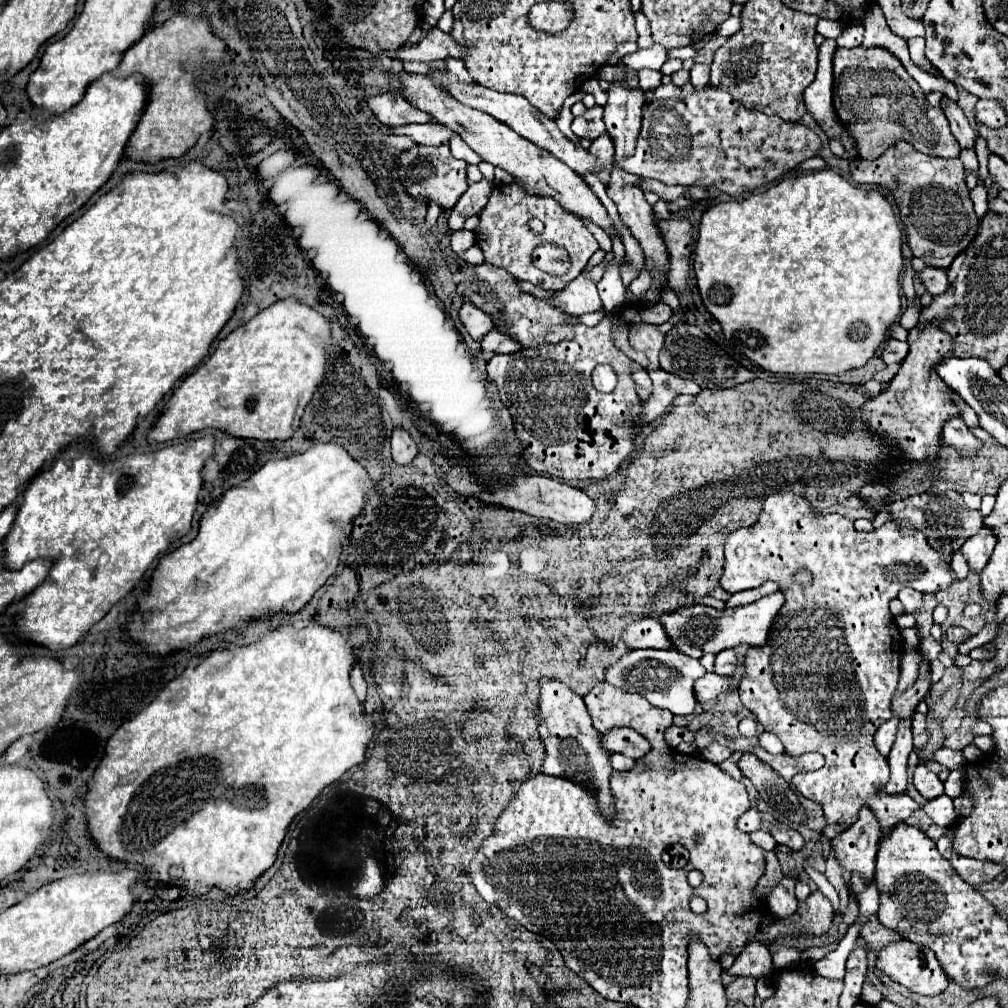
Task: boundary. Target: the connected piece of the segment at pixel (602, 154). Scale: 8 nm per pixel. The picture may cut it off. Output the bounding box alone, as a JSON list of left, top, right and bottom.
[589,131,615,185]

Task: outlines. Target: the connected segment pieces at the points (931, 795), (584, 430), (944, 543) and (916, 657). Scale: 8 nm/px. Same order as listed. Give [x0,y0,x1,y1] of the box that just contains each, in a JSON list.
[[913,759,939,799],[487,315,641,481],[873,489,983,561],[897,651,921,693]]

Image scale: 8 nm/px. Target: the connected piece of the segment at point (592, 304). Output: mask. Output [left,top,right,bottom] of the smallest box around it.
[553,263,605,315]

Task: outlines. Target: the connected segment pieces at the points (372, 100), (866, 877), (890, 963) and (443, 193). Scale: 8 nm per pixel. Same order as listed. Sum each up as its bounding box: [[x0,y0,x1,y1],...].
[[367,89,431,127],[831,809,881,901],[875,939,949,997],[397,145,467,211]]

